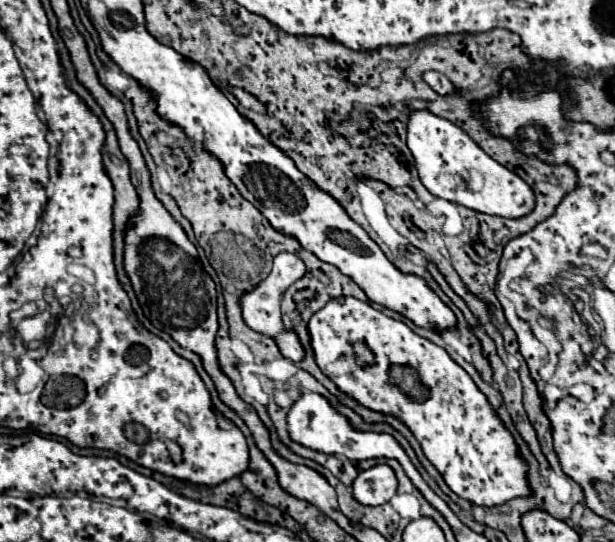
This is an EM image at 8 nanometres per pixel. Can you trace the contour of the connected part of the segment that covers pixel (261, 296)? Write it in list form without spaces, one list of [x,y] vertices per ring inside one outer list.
[[[279,253],[277,255],[277,261],[273,263],[273,271],[257,285],[253,287],[251,291],[245,291],[239,299],[241,303],[241,313],[243,313],[243,321],[257,333],[263,333],[263,335],[269,335],[269,337],[275,339],[281,354],[291,359],[294,363],[298,363],[303,359],[303,349],[299,345],[299,341],[295,339],[295,335],[291,335],[283,325],[281,321],[281,311],[279,311],[279,303],[281,303],[281,297],[285,293],[285,289],[299,277],[303,277],[303,261],[293,255],[293,253]]]

